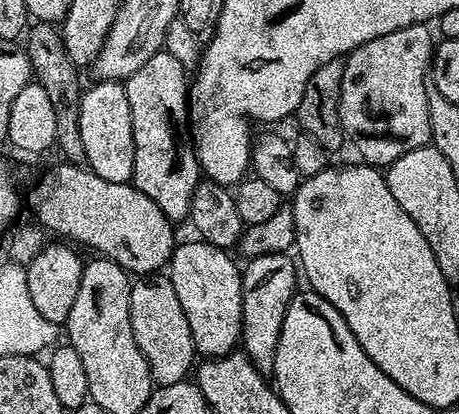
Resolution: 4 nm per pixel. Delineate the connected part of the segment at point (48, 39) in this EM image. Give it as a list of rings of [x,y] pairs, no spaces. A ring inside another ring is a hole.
[[[35,21],[27,29],[24,51],[29,58],[35,81],[47,91],[48,98],[51,99],[51,105],[55,110],[55,149],[63,155],[65,163],[85,167],[87,154],[84,151],[79,128],[79,102],[82,85],[80,86],[77,65],[71,61],[63,45],[59,27],[55,24]]]

